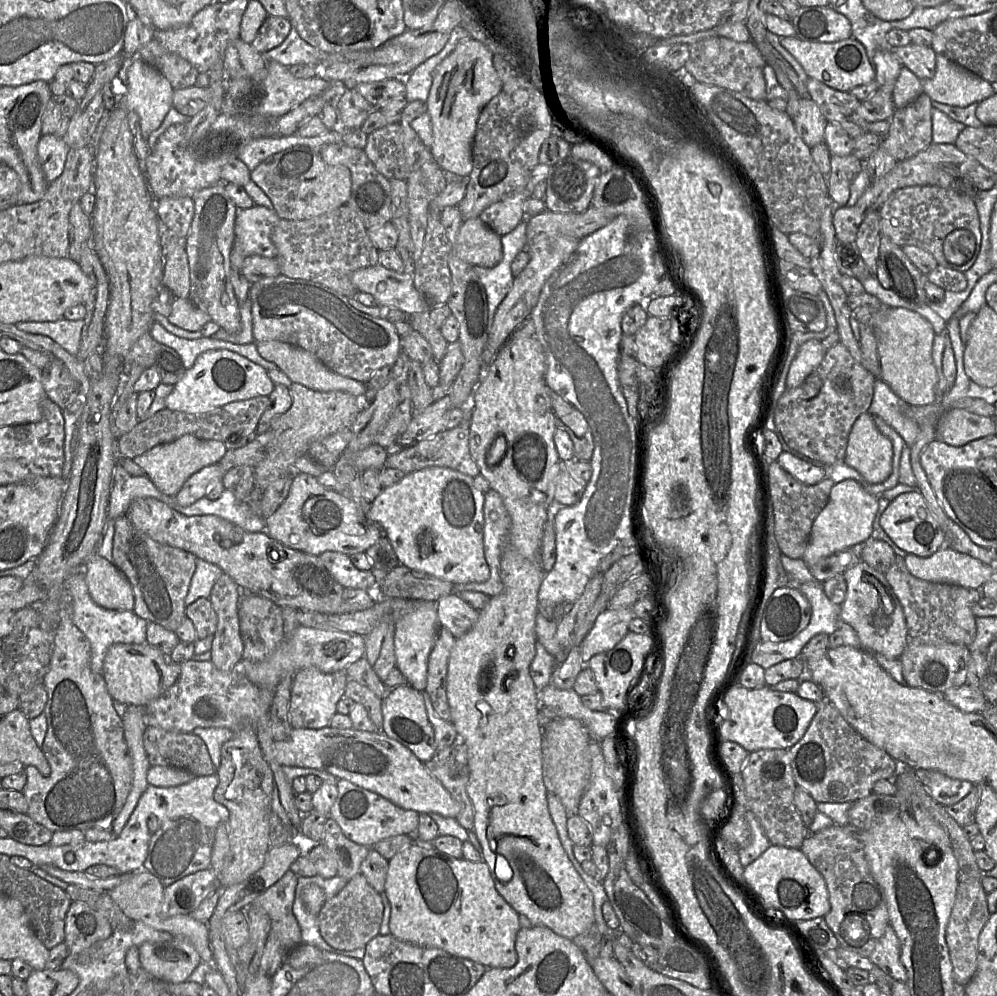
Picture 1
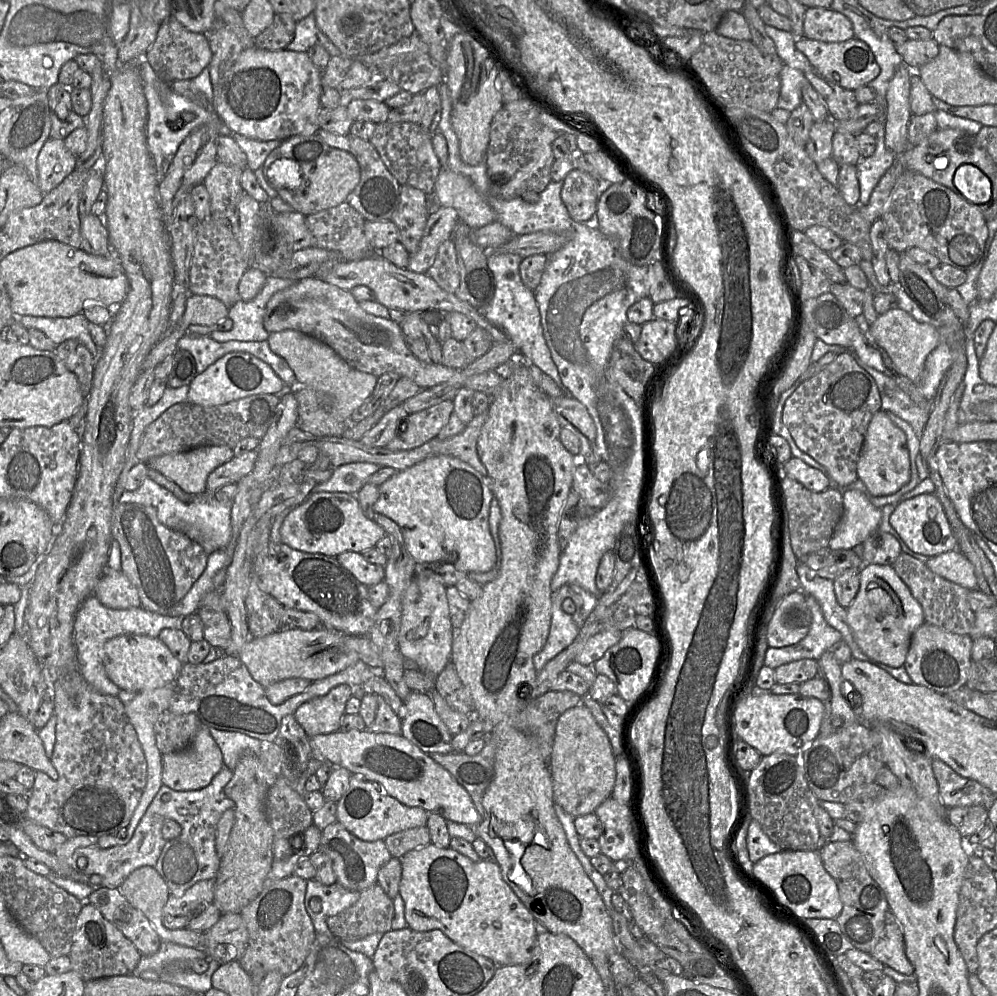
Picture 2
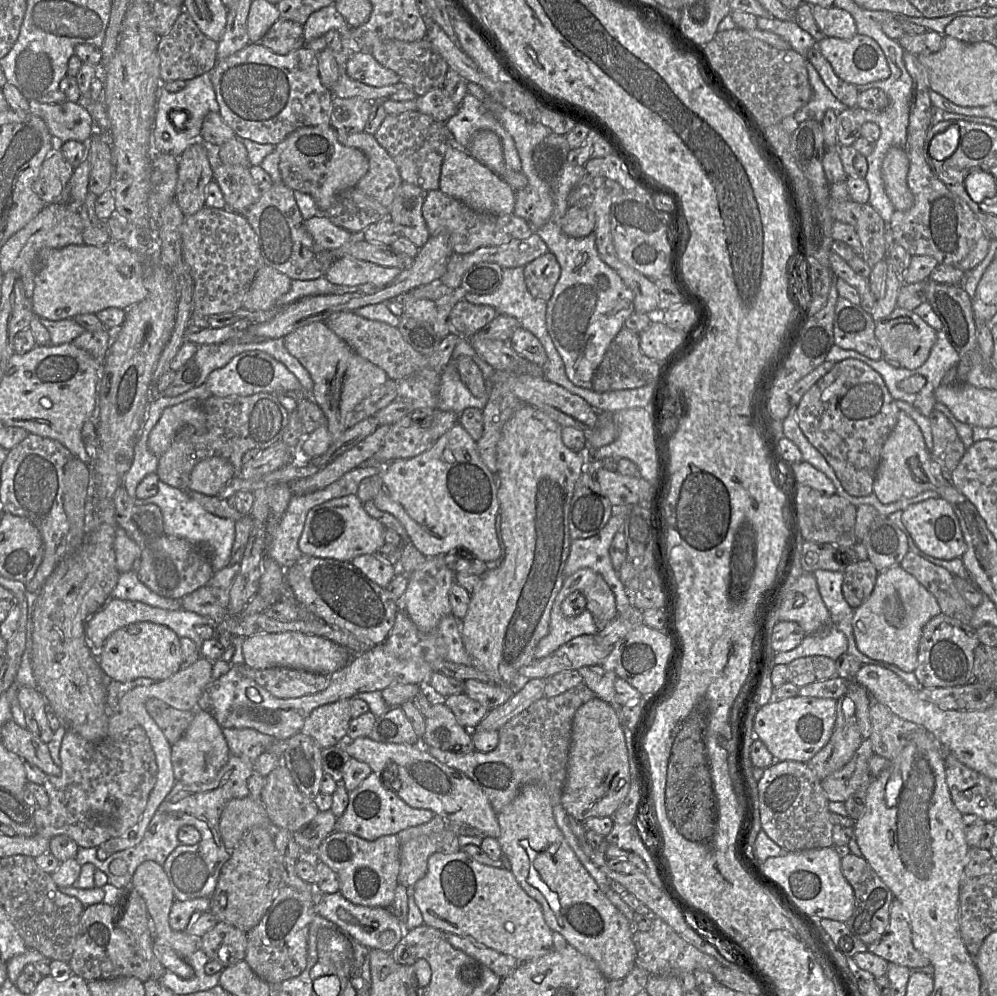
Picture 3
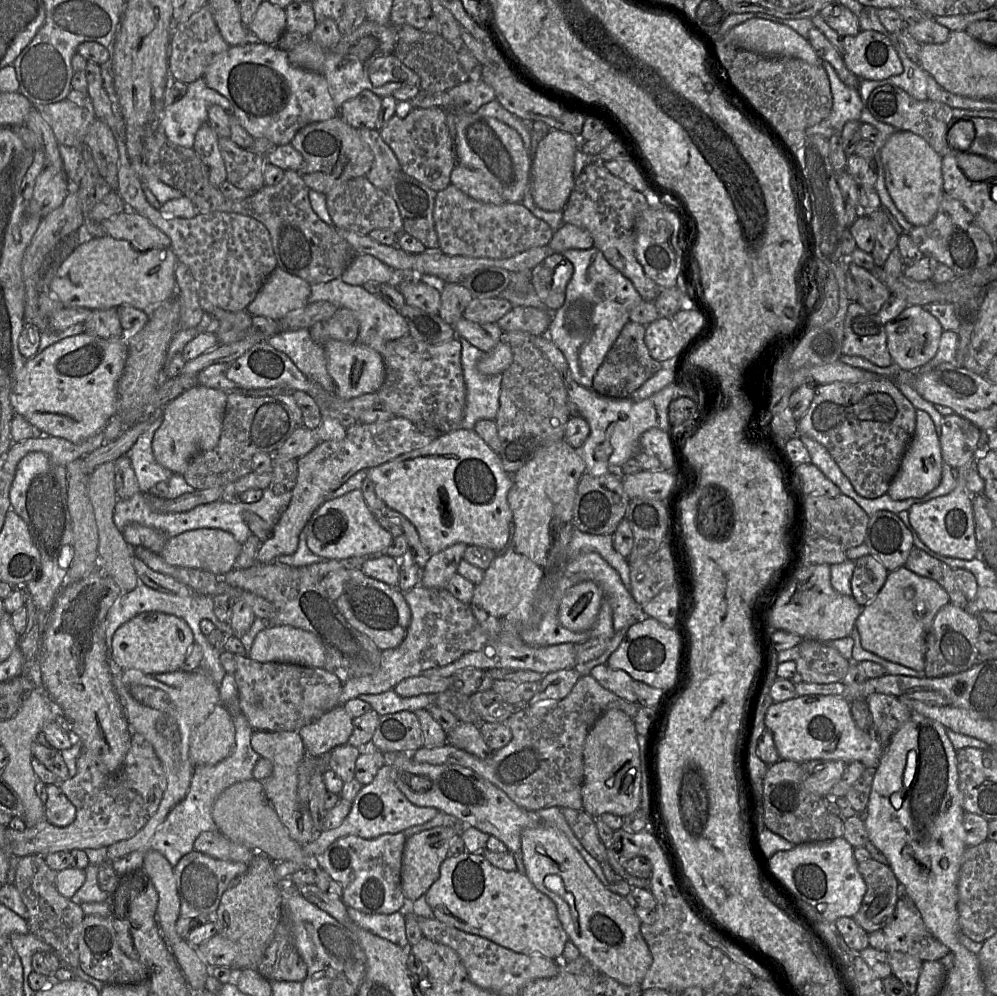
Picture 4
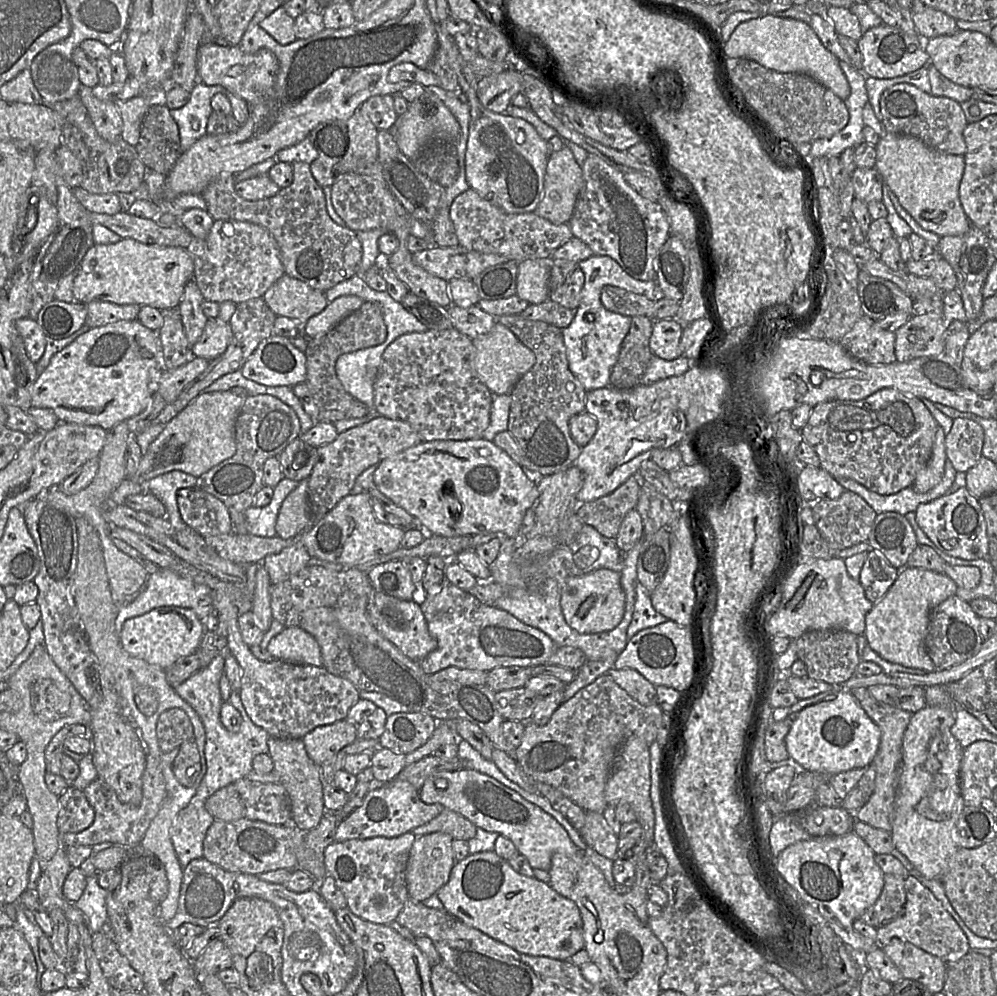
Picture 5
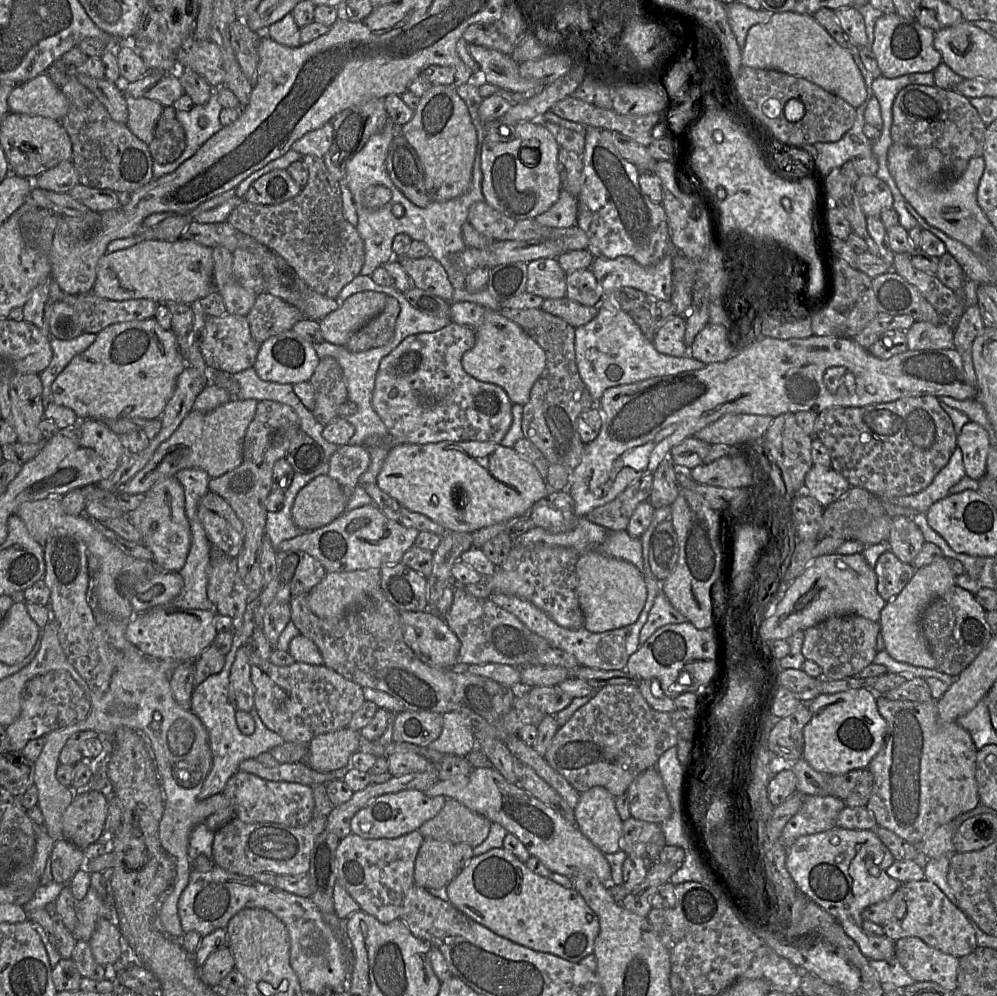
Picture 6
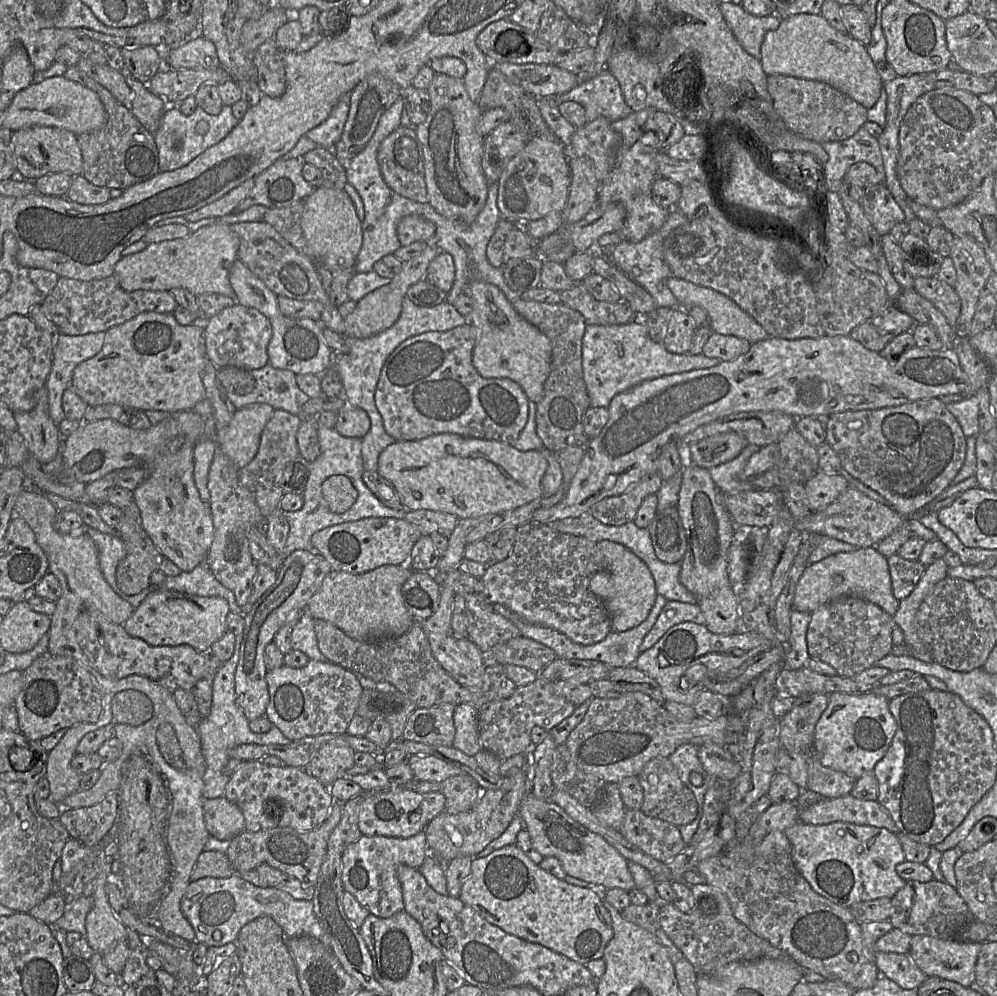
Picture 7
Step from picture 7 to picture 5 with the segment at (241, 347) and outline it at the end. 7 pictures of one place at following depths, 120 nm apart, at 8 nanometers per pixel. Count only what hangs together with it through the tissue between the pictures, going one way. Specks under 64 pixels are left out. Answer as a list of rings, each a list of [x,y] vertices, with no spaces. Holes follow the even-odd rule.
[[[209,319],[198,341],[191,346],[191,351],[196,357],[210,362],[226,350],[232,335],[229,322]]]

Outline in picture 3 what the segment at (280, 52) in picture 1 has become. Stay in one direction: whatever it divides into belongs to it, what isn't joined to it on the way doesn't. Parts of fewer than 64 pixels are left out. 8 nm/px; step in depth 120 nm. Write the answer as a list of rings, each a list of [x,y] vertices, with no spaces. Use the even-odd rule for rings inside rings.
[[[334,3],[312,13],[302,27],[305,44],[329,31],[337,31],[341,37],[342,48],[351,49],[354,53],[360,52],[351,35],[352,27],[337,11]]]

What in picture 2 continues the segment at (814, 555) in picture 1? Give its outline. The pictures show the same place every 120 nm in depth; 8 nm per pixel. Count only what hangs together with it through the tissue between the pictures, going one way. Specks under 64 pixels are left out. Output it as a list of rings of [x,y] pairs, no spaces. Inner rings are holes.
[[[859,490],[844,491],[843,506],[843,515],[828,544],[832,550],[852,549],[864,543],[868,535],[879,528],[882,520],[882,510]]]

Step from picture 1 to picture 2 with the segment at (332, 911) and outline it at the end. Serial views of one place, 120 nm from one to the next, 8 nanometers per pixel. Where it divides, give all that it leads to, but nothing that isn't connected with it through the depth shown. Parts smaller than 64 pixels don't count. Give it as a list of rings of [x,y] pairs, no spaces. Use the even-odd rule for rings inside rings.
[[[375,884],[361,891],[351,907],[328,917],[327,927],[340,941],[357,941],[371,934],[392,931],[393,918],[392,899]]]

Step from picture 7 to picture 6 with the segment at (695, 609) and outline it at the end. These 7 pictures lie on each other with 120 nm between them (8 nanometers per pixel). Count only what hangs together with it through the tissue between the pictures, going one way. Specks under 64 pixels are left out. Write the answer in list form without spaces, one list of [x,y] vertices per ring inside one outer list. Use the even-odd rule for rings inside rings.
[[[660,582],[660,592],[658,593],[657,597],[655,598],[654,604],[649,612],[649,616],[647,622],[643,626],[639,634],[639,646],[643,645],[650,636],[652,636],[656,630],[659,628],[669,625],[669,624],[681,624],[688,622],[687,618],[683,616],[679,611],[677,611],[665,597],[665,595],[661,592],[661,583]]]

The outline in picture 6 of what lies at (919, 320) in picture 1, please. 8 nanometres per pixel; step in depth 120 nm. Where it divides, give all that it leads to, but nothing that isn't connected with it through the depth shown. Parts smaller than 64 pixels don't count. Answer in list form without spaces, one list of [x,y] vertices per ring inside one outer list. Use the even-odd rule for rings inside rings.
[[[917,322],[905,331],[908,350],[946,350],[953,349],[953,333],[951,325],[946,323]]]

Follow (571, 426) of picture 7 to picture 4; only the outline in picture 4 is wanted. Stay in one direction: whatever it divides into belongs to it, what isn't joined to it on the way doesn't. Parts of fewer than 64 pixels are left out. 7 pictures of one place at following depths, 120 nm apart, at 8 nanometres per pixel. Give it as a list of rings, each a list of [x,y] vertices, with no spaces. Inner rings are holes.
[[[520,331],[503,332],[504,341],[510,346],[513,360],[511,365],[501,374],[499,409],[494,419],[497,425],[501,449],[499,458],[503,469],[513,475],[543,448],[564,440],[565,427],[572,417],[572,403],[569,400],[564,383],[551,362],[533,344],[535,336]]]

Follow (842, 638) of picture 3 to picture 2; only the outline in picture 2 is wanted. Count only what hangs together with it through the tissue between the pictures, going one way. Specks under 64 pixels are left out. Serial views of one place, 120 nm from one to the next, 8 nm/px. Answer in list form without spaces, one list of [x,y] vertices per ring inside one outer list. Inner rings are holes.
[[[805,594],[805,600],[812,615],[808,634],[799,643],[791,646],[768,647],[764,658],[765,666],[776,669],[801,659],[818,660],[824,652],[843,640],[842,634],[827,623],[817,600],[808,594]]]

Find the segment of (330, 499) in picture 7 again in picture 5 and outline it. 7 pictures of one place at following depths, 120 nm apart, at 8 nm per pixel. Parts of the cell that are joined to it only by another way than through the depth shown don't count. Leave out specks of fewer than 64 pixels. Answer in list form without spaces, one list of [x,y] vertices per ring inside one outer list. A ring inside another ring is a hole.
[[[303,479],[301,482],[299,482],[299,486],[288,494],[288,496],[285,498],[281,505],[275,526],[276,535],[282,539],[291,539],[303,534],[313,525],[314,525],[313,512],[311,504],[308,499],[308,479]]]

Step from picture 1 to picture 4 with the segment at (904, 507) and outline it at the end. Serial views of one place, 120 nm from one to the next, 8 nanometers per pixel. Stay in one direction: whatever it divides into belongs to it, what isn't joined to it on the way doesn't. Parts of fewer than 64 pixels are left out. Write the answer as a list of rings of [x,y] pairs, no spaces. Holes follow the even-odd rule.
[[[964,475],[958,476],[957,487],[948,495],[933,498],[911,506],[909,520],[920,540],[934,552],[961,560],[978,557],[979,547],[975,535],[972,495],[966,489]]]

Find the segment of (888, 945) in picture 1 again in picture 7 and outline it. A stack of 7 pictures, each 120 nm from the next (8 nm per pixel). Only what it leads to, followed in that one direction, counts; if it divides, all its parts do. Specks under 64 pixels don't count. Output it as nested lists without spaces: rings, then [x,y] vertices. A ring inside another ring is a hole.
[[[935,879],[929,882],[906,881],[892,898],[889,918],[893,928],[914,935],[932,936],[944,940],[957,940],[962,930],[974,920],[966,902],[957,889],[947,882]]]

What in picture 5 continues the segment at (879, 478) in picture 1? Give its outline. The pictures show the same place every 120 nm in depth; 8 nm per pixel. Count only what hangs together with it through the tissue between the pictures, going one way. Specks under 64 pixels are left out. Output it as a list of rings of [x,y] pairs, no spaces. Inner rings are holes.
[[[938,426],[931,457],[916,475],[911,488],[917,493],[926,493],[935,487],[943,478],[946,460],[945,433]]]

